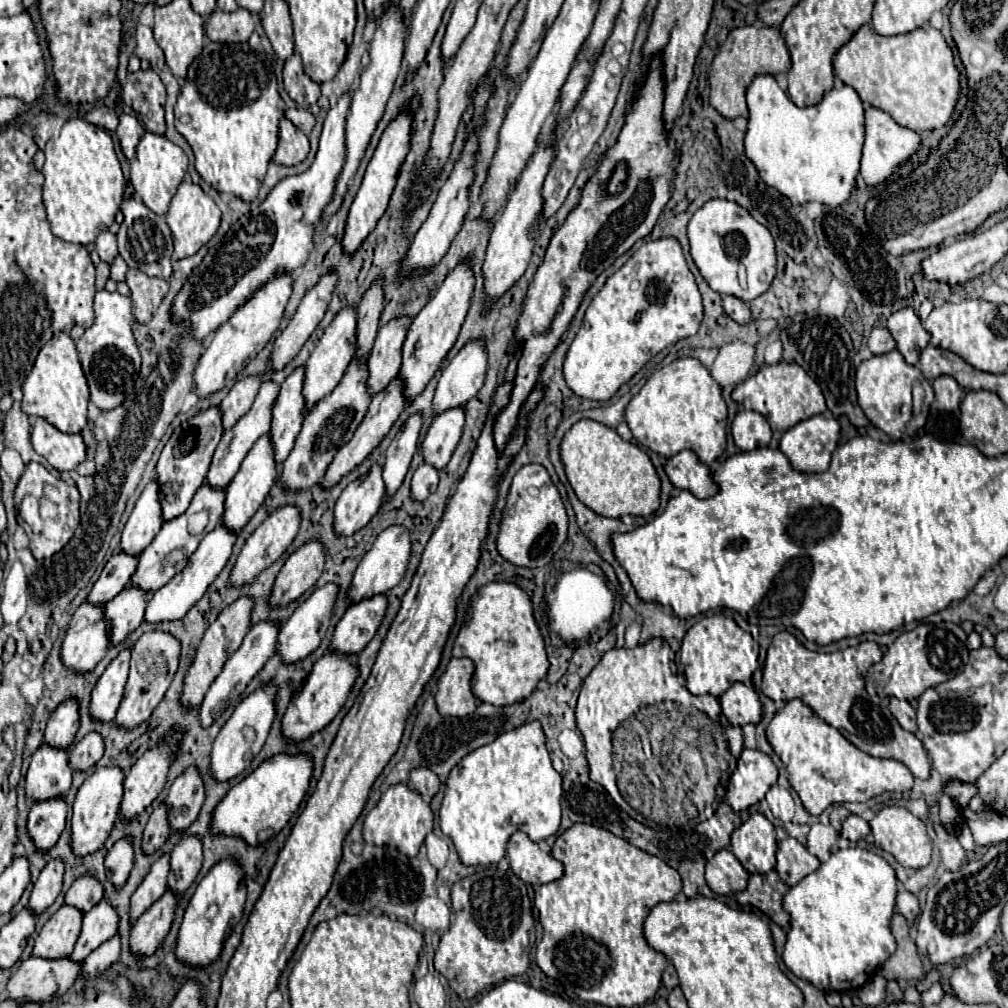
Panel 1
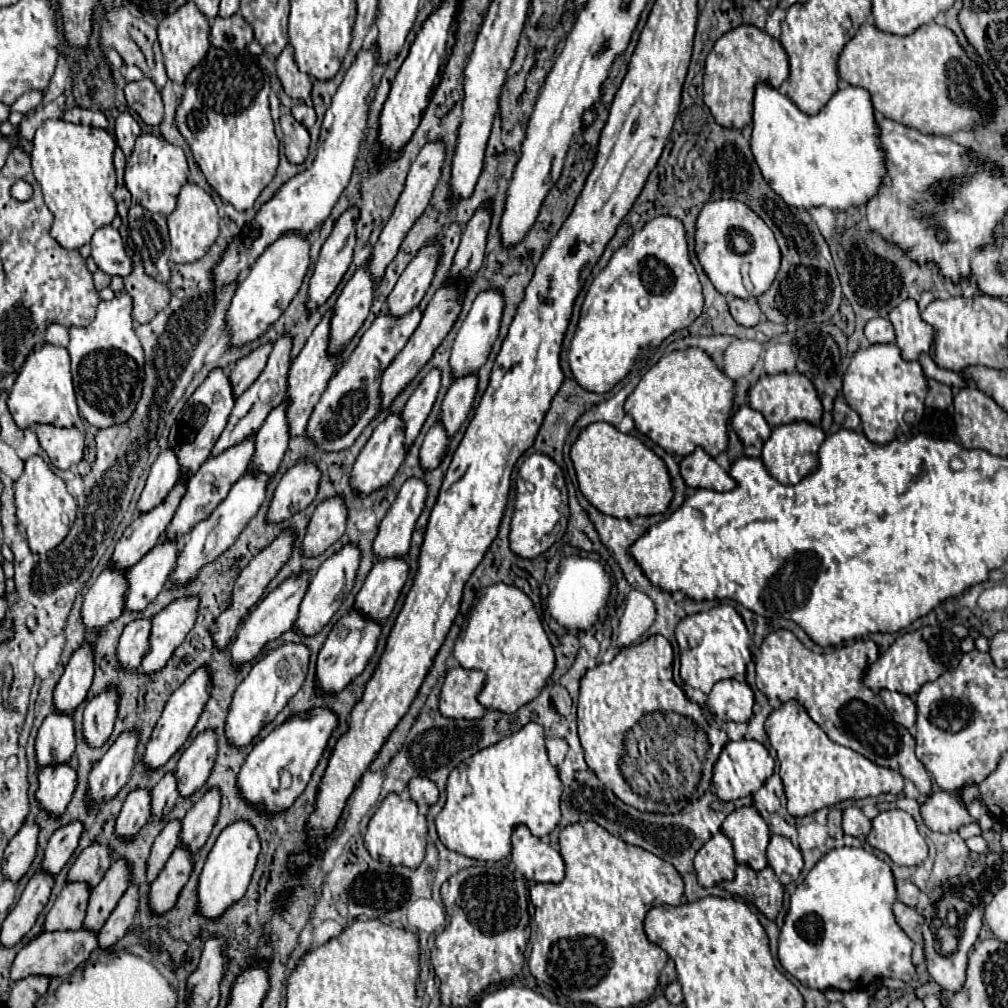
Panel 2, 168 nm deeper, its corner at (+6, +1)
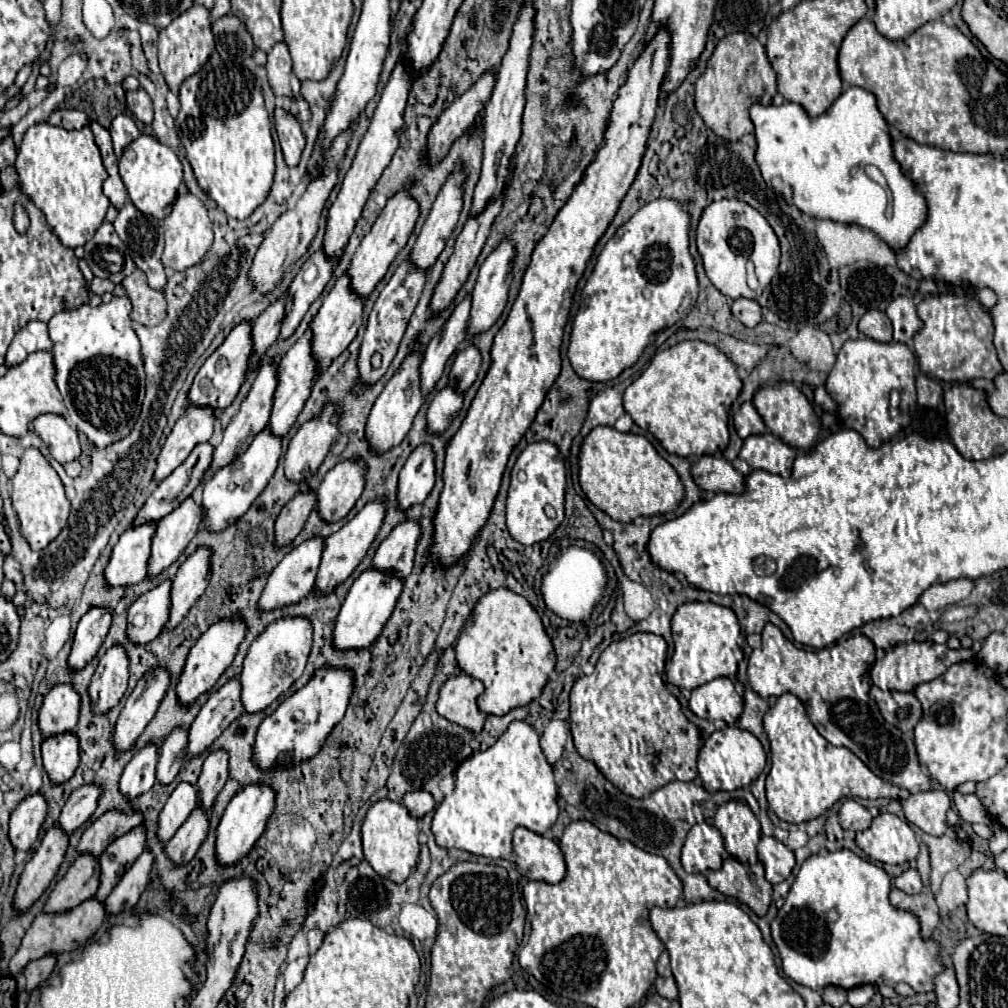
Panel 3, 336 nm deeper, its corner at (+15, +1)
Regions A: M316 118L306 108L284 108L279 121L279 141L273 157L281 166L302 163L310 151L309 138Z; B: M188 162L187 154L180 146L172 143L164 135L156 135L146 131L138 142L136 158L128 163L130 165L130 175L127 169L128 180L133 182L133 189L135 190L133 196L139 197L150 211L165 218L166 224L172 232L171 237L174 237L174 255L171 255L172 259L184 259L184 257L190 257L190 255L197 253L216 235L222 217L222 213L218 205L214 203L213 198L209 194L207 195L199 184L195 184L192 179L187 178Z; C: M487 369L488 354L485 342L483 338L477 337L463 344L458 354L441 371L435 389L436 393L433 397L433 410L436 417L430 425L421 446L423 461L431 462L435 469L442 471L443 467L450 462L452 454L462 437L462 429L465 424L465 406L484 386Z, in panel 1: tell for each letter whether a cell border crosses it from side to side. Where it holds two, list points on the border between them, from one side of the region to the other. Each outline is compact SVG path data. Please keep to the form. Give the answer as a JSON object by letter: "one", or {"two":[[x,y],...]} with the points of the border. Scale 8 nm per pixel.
{"A":{"two":[[282,114],[295,125],[307,135]]},"B":{"two":[[187,178],[183,179],[177,186],[171,197],[167,212],[164,215],[165,217]]},"C":{"two":[[465,405],[454,405],[436,416]]}}

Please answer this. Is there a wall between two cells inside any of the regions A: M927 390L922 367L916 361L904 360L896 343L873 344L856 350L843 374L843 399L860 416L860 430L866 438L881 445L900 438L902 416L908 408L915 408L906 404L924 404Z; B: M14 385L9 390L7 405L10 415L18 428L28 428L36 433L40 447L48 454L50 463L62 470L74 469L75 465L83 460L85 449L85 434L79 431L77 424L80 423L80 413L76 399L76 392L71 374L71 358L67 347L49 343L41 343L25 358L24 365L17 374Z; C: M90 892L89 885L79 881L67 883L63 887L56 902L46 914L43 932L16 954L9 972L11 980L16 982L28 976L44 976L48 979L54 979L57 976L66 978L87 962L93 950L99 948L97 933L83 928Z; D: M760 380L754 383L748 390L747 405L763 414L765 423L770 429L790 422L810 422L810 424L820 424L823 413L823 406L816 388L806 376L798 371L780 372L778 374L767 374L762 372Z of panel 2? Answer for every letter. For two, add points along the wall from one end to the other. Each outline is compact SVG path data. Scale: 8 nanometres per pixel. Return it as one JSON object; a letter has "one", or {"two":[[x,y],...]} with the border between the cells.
{"A":"one","B":{"two":[[30,426],[33,423],[50,423],[58,427],[76,426]]},"C":{"two":[[82,927],[65,931],[43,931]]},"D":"one"}

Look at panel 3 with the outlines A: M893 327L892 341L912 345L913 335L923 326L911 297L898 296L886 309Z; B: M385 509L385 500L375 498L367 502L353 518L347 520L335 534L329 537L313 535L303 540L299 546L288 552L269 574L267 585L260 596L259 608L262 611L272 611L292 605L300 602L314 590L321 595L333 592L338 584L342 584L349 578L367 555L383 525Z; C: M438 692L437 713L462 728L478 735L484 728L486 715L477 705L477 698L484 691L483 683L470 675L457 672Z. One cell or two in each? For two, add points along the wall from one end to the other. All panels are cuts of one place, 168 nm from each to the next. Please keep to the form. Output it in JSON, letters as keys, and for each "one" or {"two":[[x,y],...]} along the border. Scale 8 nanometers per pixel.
{"A":"one","B":{"two":[[326,537],[315,576],[313,587],[315,589]]},"C":"one"}

